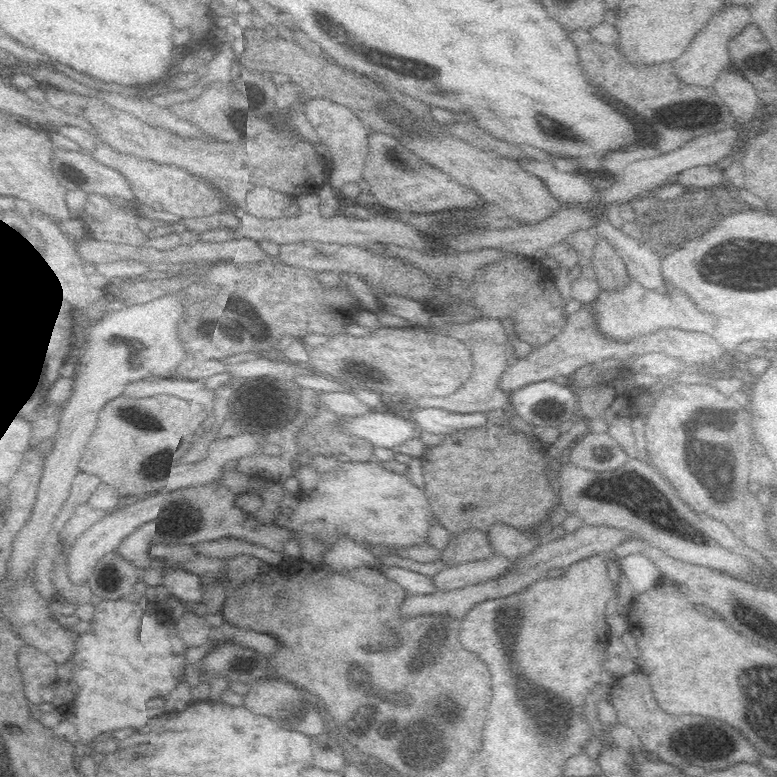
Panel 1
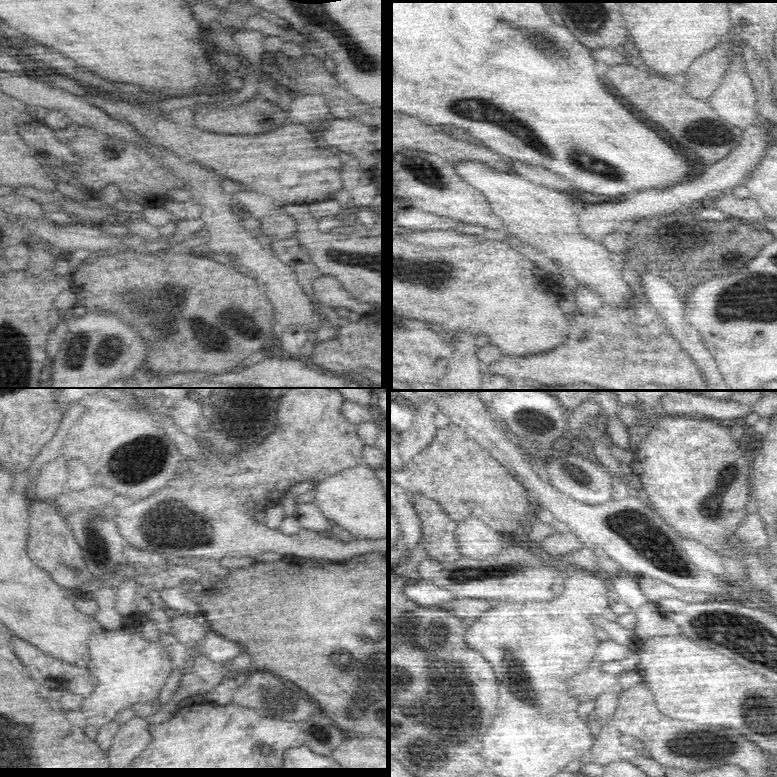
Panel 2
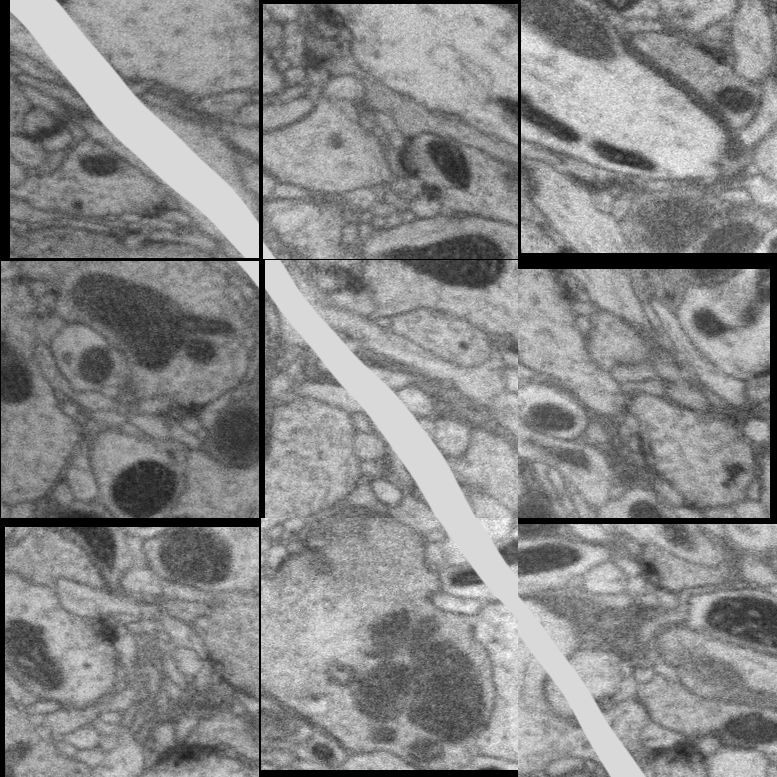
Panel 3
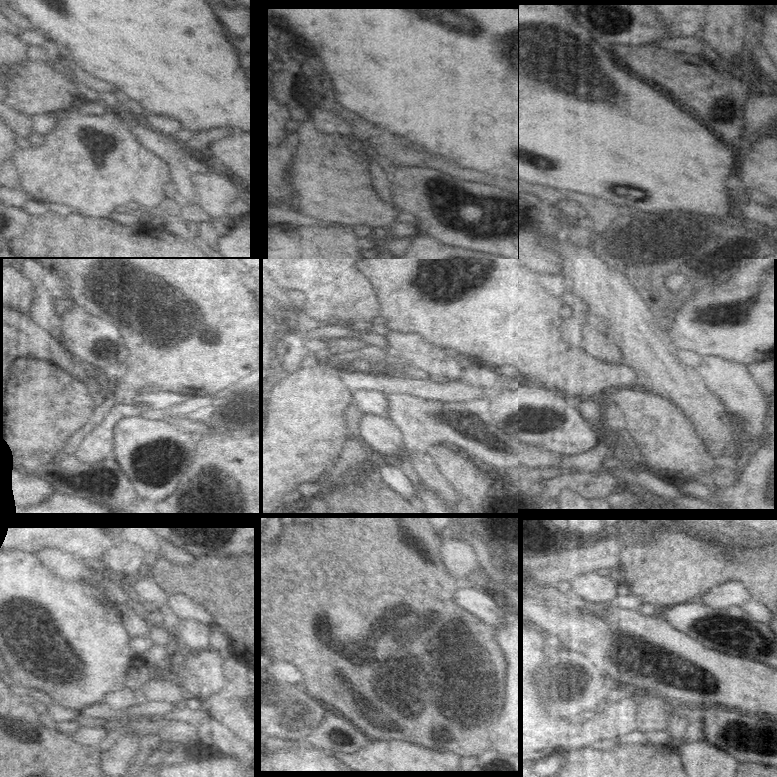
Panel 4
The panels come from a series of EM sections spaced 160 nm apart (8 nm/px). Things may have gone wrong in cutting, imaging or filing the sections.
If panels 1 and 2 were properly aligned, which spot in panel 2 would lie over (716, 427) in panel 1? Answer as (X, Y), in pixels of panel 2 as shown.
(721, 477)

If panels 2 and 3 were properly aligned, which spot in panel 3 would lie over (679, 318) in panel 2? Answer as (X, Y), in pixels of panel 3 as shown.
(665, 312)

